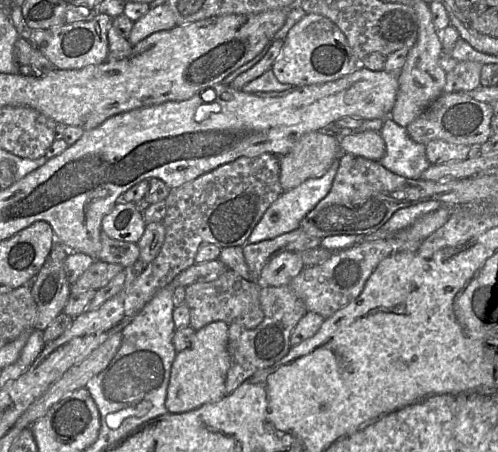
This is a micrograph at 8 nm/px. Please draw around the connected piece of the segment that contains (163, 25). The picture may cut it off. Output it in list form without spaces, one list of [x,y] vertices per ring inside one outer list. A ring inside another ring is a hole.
[[[167,3],[151,7],[133,23],[128,41],[134,46],[149,35],[176,26],[176,20]]]

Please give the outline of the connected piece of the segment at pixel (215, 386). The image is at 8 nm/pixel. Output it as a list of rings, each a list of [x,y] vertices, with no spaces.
[[[212,322],[197,330],[188,348],[176,354],[172,363],[165,407],[170,414],[180,414],[221,400],[226,393],[226,376],[230,367],[228,324]]]

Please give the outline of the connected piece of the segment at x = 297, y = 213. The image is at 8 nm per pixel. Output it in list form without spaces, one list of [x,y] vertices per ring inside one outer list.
[[[340,150],[340,154],[335,158],[328,171],[322,177],[307,179],[299,186],[284,191],[264,213],[263,217],[249,236],[247,243],[255,244],[264,240],[270,240],[282,234],[299,229],[300,223],[307,213],[309,213],[330,192],[339,168],[339,157],[341,154],[342,152]]]

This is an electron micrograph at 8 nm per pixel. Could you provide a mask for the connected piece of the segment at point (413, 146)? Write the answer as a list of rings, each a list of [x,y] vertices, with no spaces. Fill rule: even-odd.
[[[390,117],[383,120],[379,131],[385,142],[385,154],[378,161],[392,173],[409,179],[419,179],[421,173],[431,165],[425,154],[425,145],[413,141],[405,127]]]

